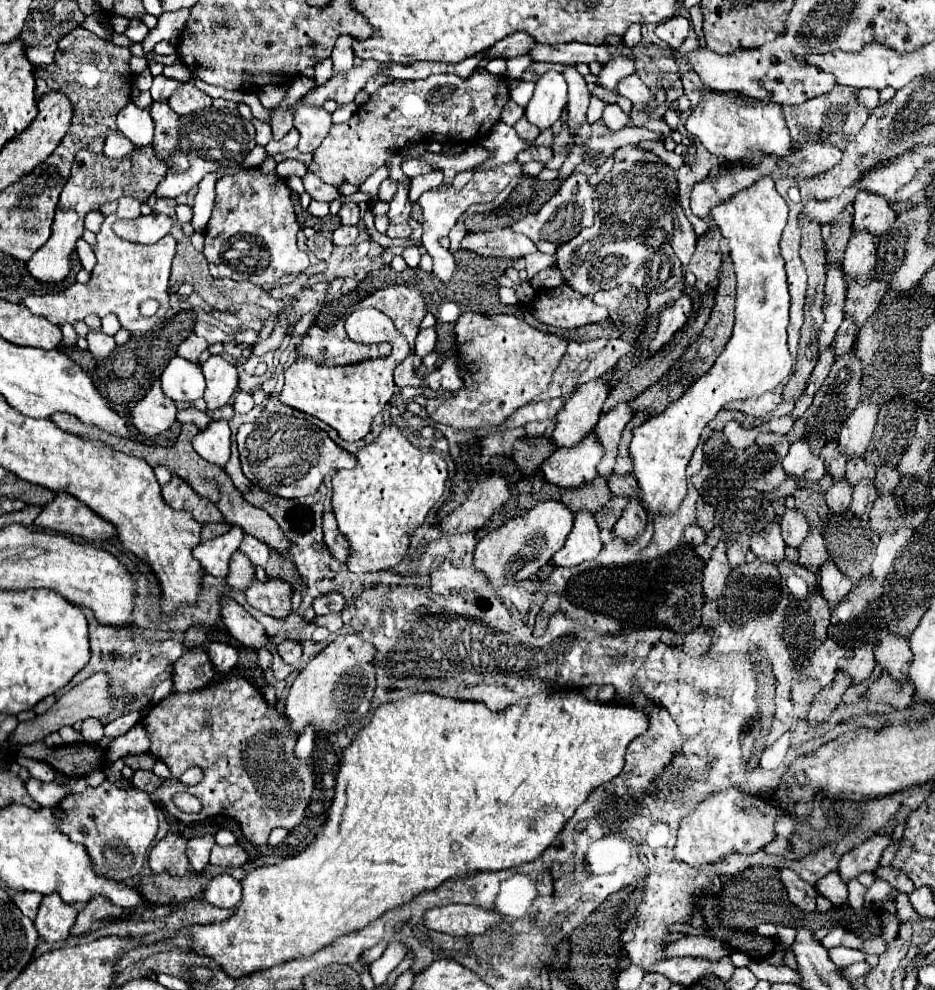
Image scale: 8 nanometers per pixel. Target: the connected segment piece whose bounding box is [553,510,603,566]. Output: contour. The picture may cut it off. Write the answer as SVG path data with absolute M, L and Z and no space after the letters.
M581 510L575 516L575 526L567 536L563 548L553 556L553 564L557 566L577 566L585 560L593 560L603 550L599 540L599 526L595 514L589 510Z

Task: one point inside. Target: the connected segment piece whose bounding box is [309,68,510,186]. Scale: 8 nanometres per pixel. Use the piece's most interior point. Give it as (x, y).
(410, 110)

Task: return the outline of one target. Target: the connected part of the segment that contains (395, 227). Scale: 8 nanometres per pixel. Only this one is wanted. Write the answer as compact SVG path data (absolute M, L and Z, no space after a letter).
M389 224L387 236L391 238L409 238L413 234L413 228L409 224Z

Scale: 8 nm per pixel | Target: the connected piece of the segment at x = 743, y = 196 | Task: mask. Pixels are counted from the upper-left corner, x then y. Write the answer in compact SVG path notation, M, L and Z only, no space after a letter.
M759 178L753 186L749 186L749 190L741 190L741 194L735 194L733 198L729 198L729 202L721 202L721 206L713 206L711 218L721 228L723 238L727 238L729 252L735 264L735 276L737 276L735 326L733 326L733 334L729 342L725 344L725 350L709 368L709 372L697 378L679 400L671 402L665 408L665 412L651 416L645 424L635 428L633 432L633 440L629 446L629 454L635 464L633 474L637 476L643 504L651 514L675 512L679 504L683 502L683 498L687 496L687 476L685 476L687 464L699 444L699 436L703 428L717 416L717 412L725 408L729 402L757 398L777 388L791 374L791 368L793 368L793 360L787 350L789 286L787 286L787 276L785 276L785 264L779 252L779 240L787 224L787 204L777 192L773 178Z

